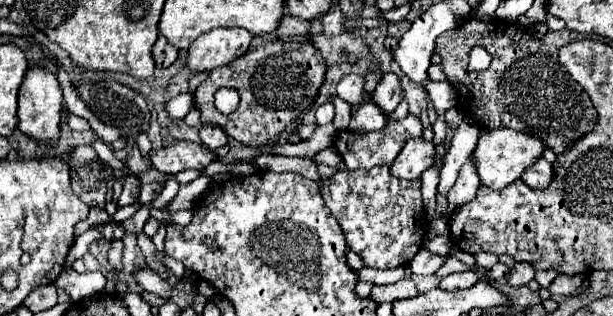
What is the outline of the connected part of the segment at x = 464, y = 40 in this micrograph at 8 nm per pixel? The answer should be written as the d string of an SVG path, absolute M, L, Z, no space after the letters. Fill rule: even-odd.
M467 20L463 26L441 34L435 52L441 54L447 80L459 94L459 108L471 116L477 126L485 130L511 128L533 134L561 156L597 124L597 110L587 92L571 80L557 56L561 46L583 38L583 34L565 28L561 32L547 32L537 40L531 36L529 28L515 26L513 22ZM475 46L485 48L493 58L483 72L467 72L467 58Z

